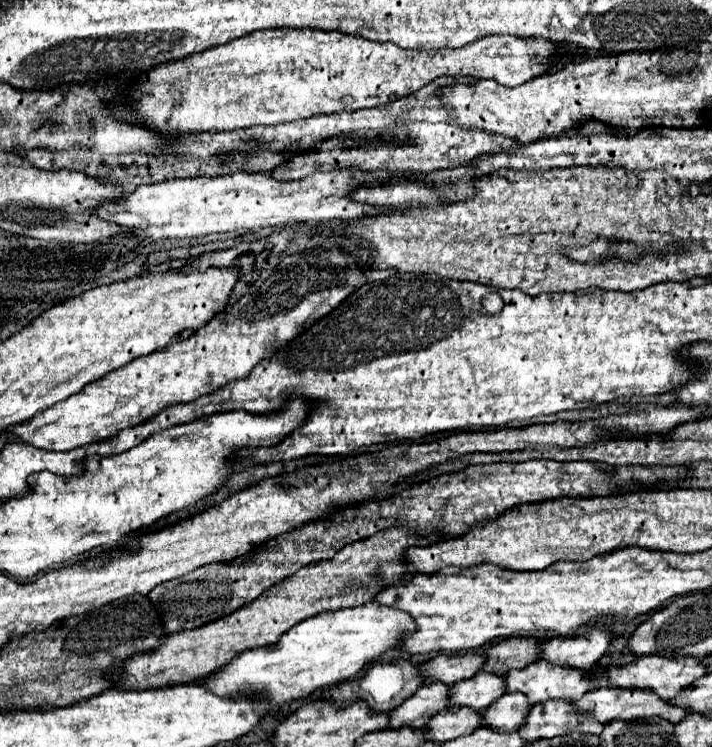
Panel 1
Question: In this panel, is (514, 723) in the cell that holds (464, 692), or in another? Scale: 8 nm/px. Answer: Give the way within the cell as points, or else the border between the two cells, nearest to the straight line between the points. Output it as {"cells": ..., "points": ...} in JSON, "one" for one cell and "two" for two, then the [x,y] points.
{"cells":"two","points":[[482,711],[487,710],[493,704],[493,701],[496,701],[499,697],[502,697],[507,692]]}

